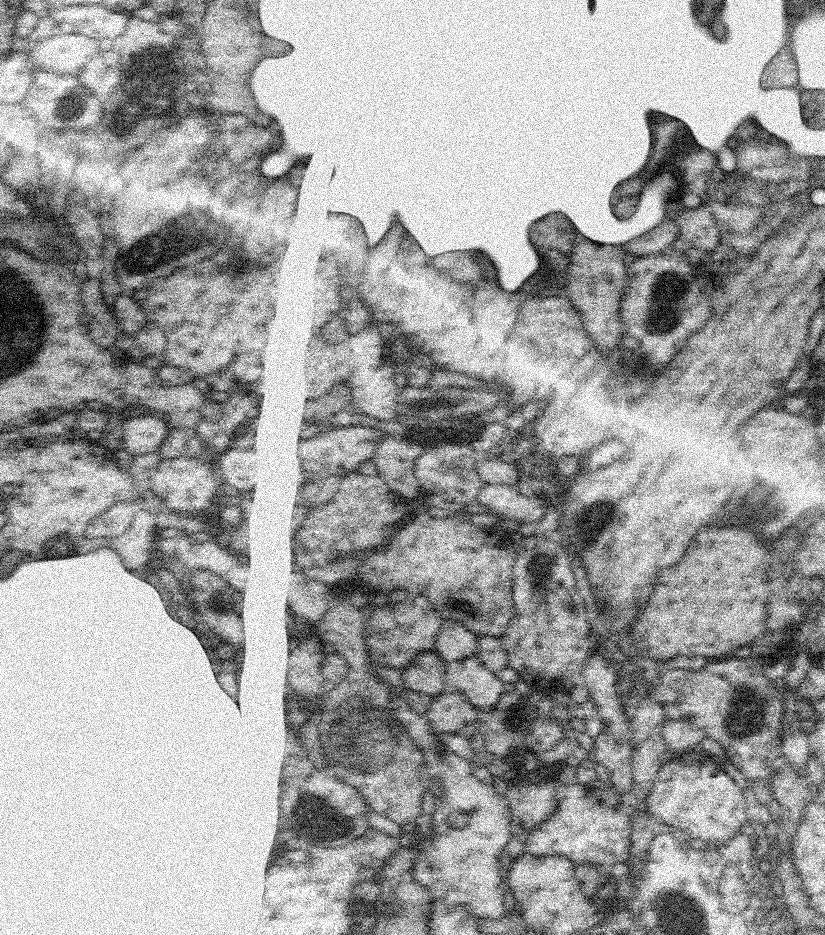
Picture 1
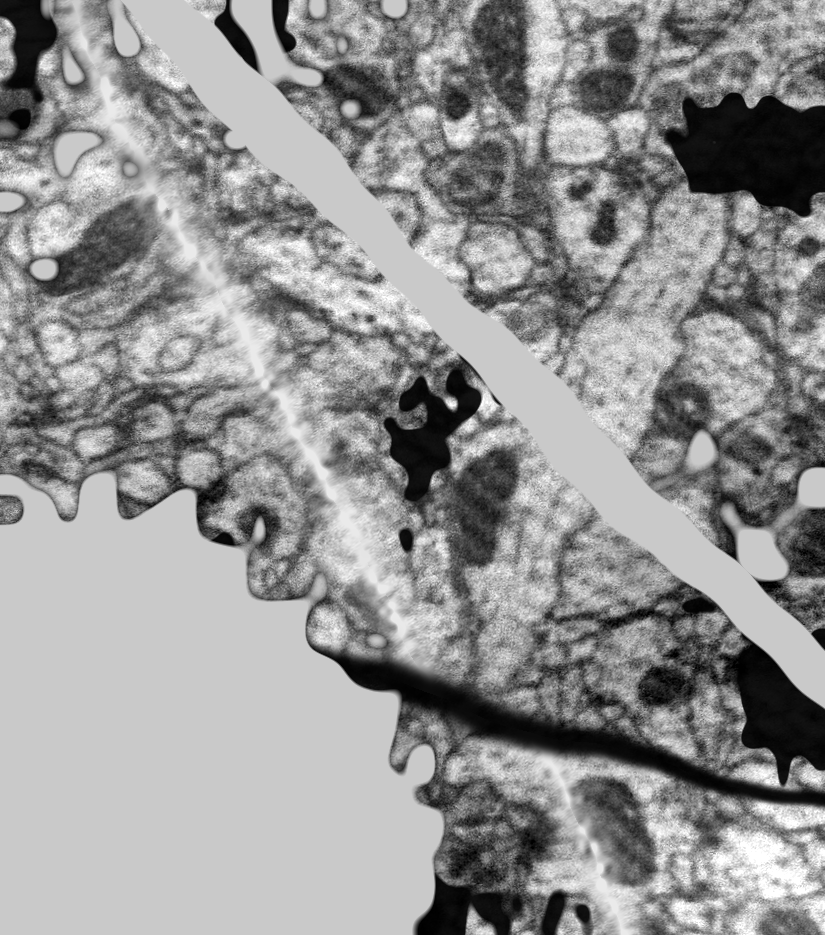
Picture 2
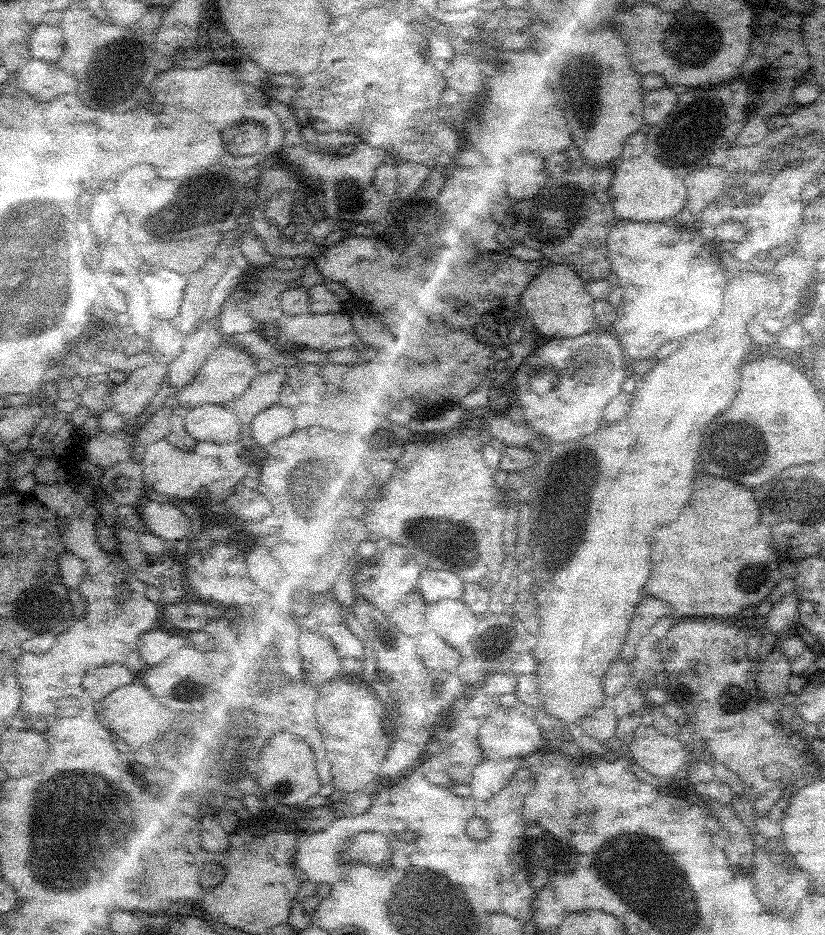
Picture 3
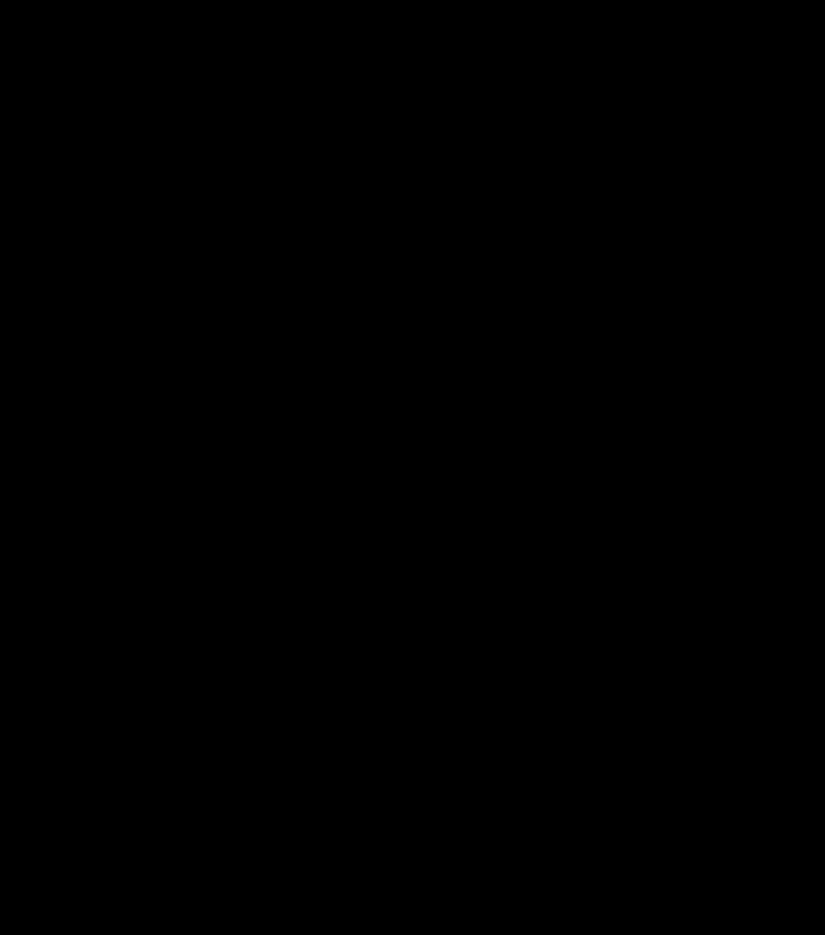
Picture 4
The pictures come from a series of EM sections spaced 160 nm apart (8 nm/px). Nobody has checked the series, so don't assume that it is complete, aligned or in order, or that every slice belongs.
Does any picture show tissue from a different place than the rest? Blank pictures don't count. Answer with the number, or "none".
none

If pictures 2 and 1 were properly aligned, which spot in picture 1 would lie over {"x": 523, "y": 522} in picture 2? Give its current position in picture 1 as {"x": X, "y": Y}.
{"x": 624, "y": 558}

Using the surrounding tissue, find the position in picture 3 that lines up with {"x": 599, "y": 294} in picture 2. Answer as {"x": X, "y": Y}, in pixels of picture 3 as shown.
{"x": 661, "y": 342}

